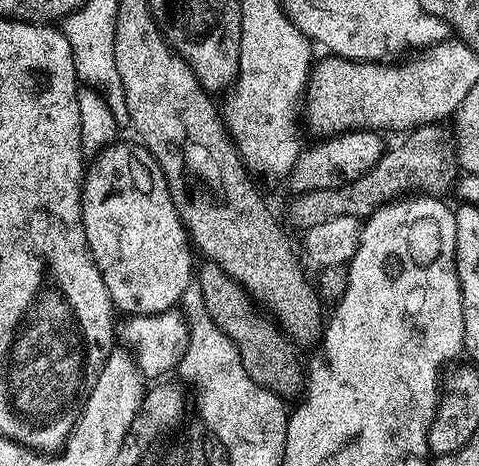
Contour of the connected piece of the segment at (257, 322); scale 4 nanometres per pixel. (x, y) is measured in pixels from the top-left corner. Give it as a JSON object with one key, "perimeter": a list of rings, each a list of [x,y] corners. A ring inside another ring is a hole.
{"perimeter":[[[205,263],[202,269],[200,266],[199,281],[200,277],[201,297],[209,312],[208,320],[233,341],[233,346],[239,351],[243,371],[247,371],[247,375],[255,383],[259,383],[264,389],[270,389],[276,397],[300,398],[307,385],[307,373],[304,368],[301,370],[301,365],[297,362],[298,350],[289,339],[264,312],[259,311],[245,288],[238,281],[231,280],[219,266]]]}

